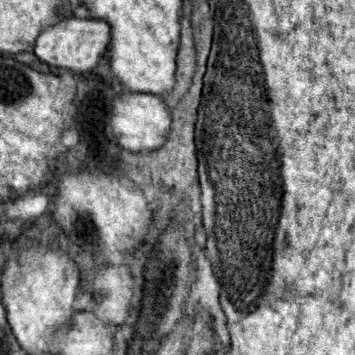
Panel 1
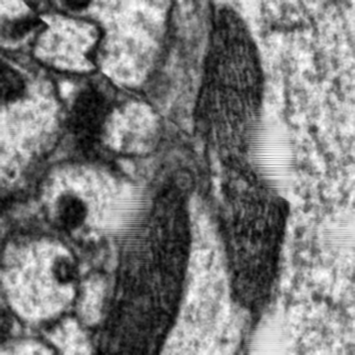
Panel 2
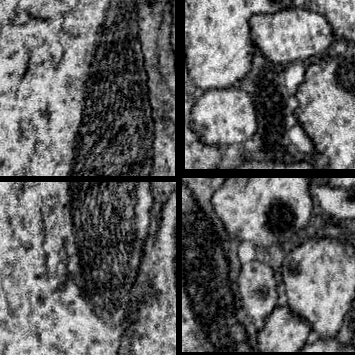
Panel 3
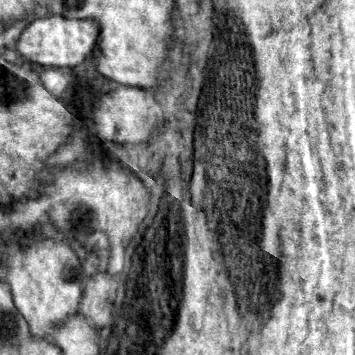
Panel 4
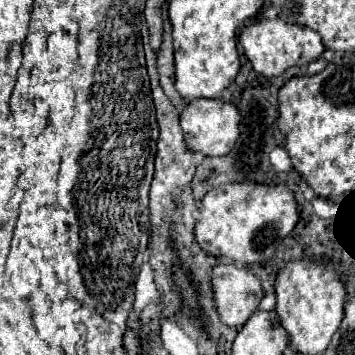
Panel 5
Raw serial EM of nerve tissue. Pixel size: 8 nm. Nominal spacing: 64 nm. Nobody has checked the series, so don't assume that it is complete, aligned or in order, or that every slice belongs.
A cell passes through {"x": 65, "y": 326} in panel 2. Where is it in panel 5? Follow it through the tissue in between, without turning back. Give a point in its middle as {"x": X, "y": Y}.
{"x": 259, "y": 344}

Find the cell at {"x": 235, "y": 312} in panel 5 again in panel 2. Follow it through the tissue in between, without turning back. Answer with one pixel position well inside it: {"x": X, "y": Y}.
{"x": 89, "y": 307}

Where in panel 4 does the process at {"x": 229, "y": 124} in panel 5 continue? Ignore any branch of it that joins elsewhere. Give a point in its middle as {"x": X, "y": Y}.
{"x": 129, "y": 115}

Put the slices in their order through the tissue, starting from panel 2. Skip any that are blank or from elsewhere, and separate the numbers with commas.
2, 4, 3, 1, 5

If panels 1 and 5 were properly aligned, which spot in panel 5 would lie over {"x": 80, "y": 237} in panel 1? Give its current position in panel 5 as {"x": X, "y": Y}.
{"x": 276, "y": 238}

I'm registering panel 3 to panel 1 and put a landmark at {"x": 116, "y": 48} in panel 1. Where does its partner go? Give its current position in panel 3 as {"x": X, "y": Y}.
{"x": 242, "y": 44}

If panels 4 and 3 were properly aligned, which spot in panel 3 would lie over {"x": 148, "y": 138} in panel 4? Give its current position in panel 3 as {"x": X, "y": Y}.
{"x": 211, "y": 138}

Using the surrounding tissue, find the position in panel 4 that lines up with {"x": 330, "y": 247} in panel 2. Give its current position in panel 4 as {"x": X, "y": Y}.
{"x": 318, "y": 241}

